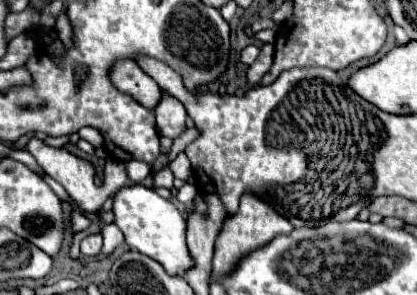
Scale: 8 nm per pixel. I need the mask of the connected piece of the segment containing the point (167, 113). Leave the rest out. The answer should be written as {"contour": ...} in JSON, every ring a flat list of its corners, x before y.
{"contour":[[163,96,161,102,155,106,155,124,161,136,175,140,185,132,185,120,187,120,185,108,171,96]]}

